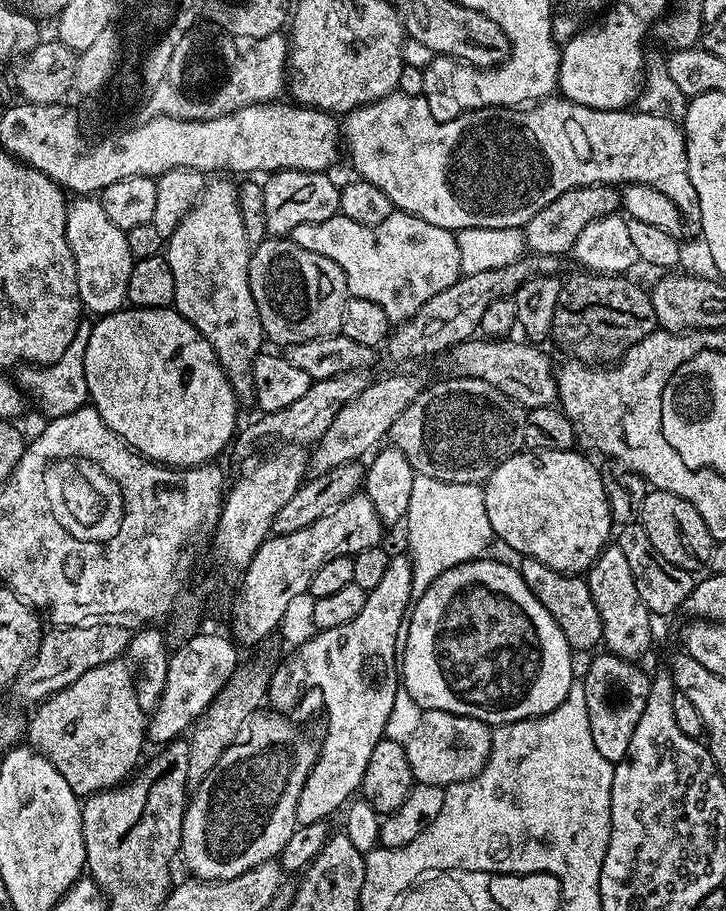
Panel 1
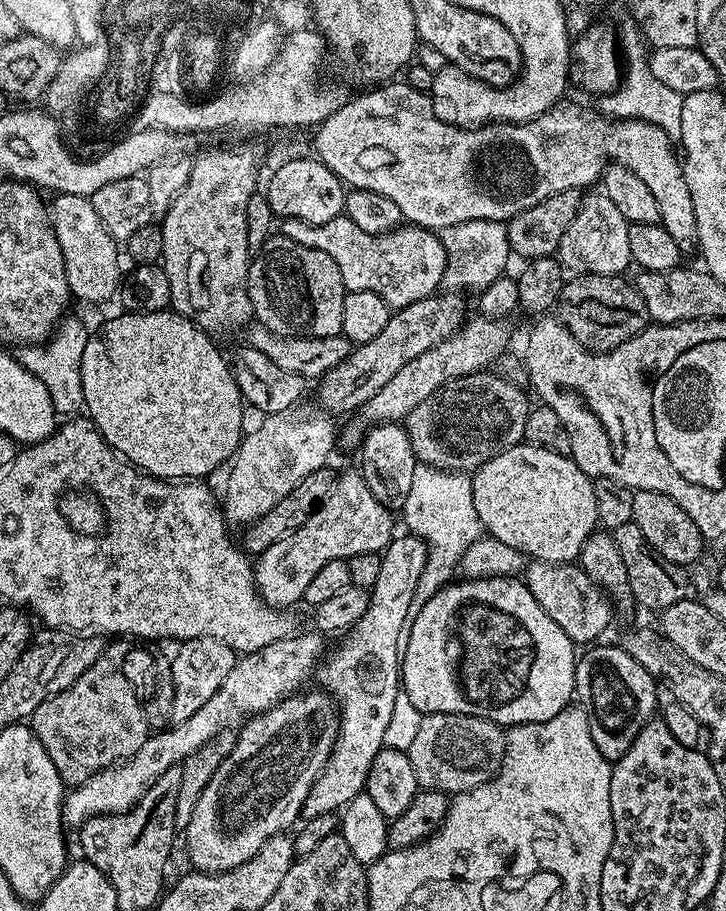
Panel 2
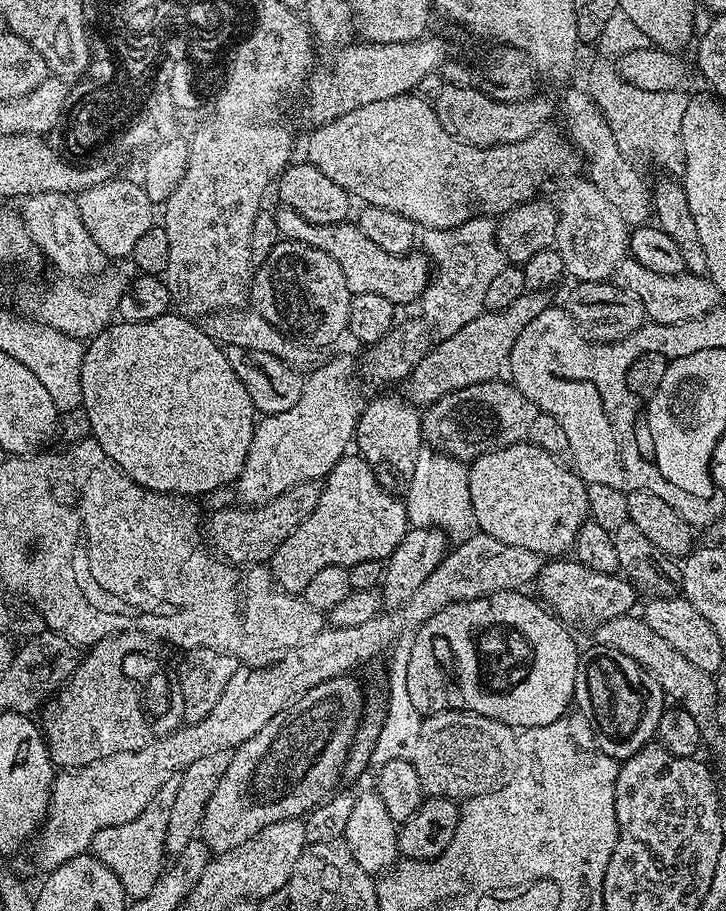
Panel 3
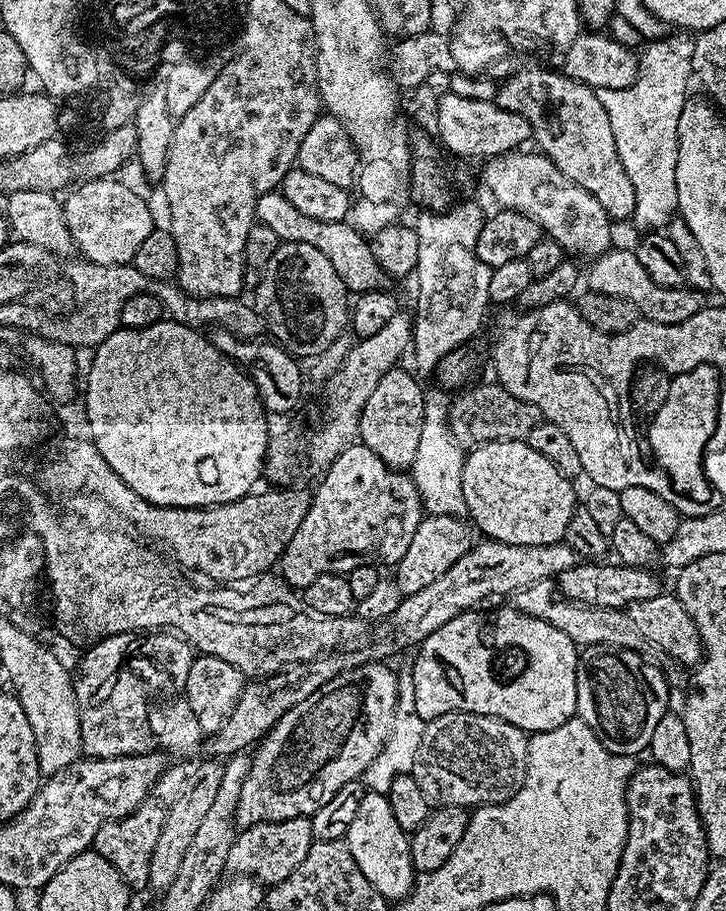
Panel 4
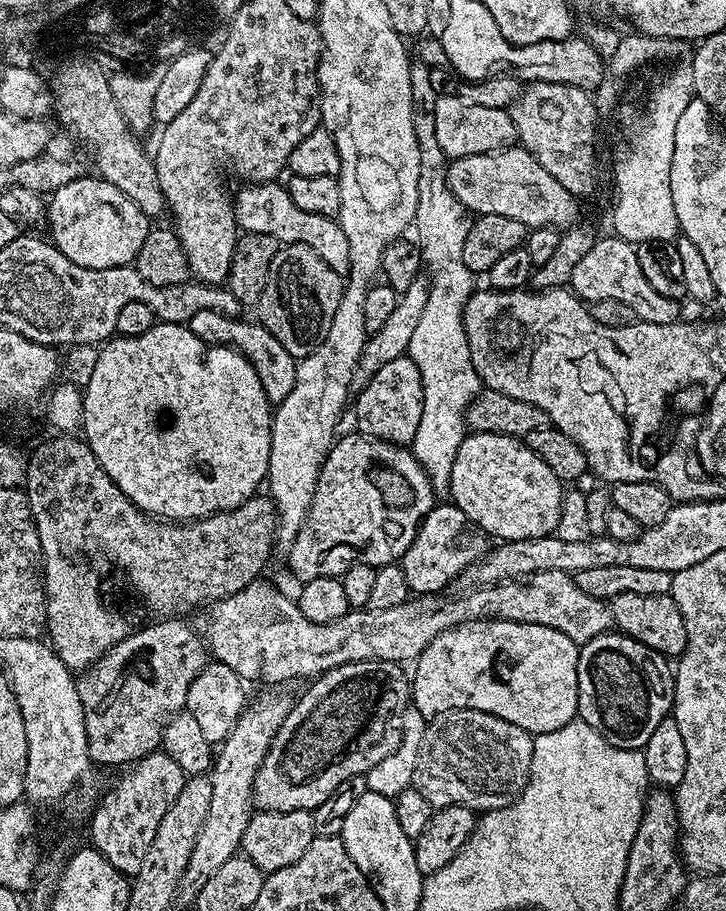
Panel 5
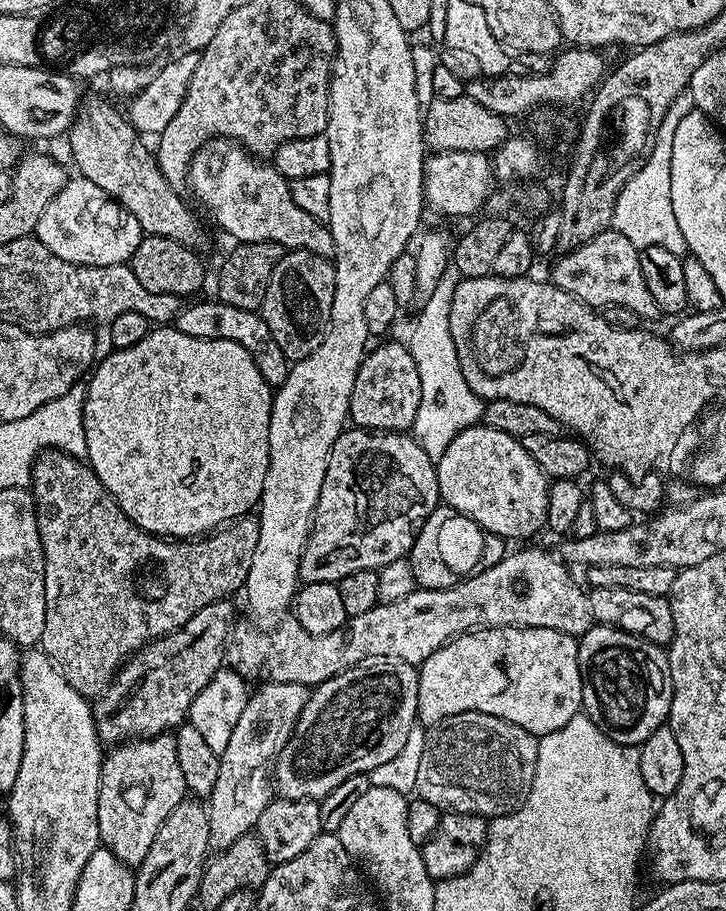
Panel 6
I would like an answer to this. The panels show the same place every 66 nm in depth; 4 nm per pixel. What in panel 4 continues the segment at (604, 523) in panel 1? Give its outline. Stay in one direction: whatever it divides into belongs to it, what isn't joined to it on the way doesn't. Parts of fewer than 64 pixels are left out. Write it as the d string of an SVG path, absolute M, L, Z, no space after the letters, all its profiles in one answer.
M495 440L478 444L464 457L462 498L466 498L467 515L472 516L471 523L476 523L490 540L513 543L514 546L546 546L563 541L570 514L574 514L578 506L576 488L572 484L575 483L561 474L550 458L542 458L538 450L522 440Z

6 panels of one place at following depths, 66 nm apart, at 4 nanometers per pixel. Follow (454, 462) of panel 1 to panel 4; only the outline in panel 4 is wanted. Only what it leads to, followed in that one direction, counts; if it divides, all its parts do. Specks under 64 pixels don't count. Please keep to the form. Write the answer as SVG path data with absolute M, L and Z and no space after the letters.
M498 382L491 383L473 383L451 397L448 405L448 429L465 449L471 450L478 444L495 440L527 441L530 430L542 423L538 406L530 406L530 402L514 398L514 394L510 394Z

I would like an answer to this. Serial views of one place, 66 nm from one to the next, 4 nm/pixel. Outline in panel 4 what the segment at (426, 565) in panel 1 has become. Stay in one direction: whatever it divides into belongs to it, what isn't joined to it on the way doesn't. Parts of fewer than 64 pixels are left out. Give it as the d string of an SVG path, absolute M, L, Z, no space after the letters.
M444 390L435 391L424 393L422 434L418 438L418 451L414 453L410 475L420 495L421 509L427 515L463 517L468 510L466 498L462 498L462 470L466 452L448 429L449 393Z

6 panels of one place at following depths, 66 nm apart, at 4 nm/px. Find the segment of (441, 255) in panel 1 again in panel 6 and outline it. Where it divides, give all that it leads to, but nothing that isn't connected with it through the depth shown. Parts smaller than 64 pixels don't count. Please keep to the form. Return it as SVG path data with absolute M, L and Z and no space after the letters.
M211 140L203 144L192 159L188 167L187 183L192 184L198 199L204 203L204 208L220 223L224 232L233 236L233 241L245 244L246 242L278 242L285 248L304 248L310 254L331 257L335 253L334 238L330 234L325 221L306 214L306 210L298 207L292 197L292 185L285 180L271 163L261 162L251 152L234 140Z

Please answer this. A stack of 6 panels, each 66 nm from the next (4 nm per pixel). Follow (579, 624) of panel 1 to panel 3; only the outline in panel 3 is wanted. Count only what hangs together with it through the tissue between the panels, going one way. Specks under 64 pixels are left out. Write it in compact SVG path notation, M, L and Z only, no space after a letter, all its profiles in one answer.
M552 558L544 562L534 584L540 587L539 599L569 625L627 616L635 609L632 607L638 599L636 587L623 575L590 570L590 566L582 566L574 558Z

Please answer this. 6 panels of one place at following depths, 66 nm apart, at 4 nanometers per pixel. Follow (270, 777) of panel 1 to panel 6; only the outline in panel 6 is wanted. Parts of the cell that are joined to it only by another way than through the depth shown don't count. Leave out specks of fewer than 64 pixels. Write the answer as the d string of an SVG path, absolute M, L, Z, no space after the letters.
M369 662L359 668L351 668L311 689L306 706L292 731L288 745L276 757L274 765L274 788L285 800L324 799L334 786L346 782L351 776L369 774L376 767L394 758L412 727L418 724L418 678L415 664L399 662Z

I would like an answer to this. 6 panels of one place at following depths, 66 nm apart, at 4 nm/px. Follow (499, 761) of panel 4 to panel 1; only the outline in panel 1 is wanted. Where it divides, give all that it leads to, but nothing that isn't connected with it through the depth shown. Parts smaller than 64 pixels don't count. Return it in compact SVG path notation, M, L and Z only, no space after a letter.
M446 710L421 711L418 728L404 744L416 784L447 786L477 776L486 766L492 749L493 729L478 718L450 714Z

